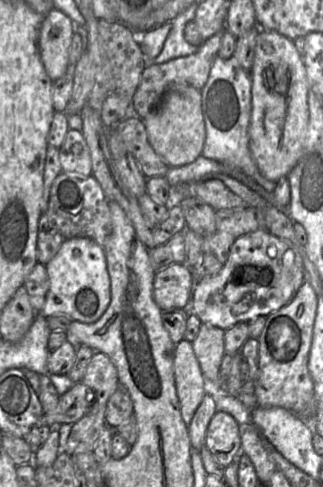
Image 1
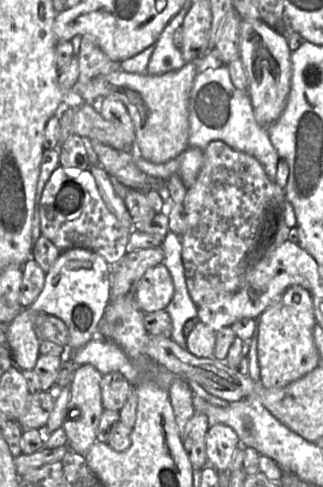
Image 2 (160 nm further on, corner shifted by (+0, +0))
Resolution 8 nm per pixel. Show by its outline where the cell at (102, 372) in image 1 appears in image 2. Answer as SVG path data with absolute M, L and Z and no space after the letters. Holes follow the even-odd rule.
M80 365L69 386L70 399L61 428L67 436L66 445L69 449L84 456L96 441L100 417L104 410L100 387L102 377L103 375L93 365Z

